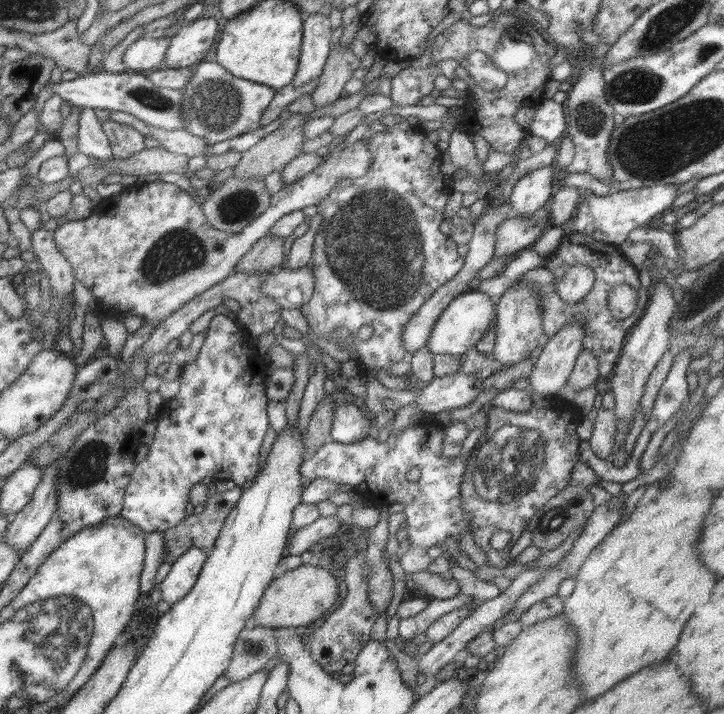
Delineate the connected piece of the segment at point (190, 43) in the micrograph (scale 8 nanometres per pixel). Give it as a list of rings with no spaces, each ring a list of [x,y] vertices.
[[[192,20],[173,34],[169,41],[161,68],[187,68],[203,61],[217,34],[217,20]]]

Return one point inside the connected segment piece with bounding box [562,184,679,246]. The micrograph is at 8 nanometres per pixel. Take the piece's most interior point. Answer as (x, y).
(609, 219)

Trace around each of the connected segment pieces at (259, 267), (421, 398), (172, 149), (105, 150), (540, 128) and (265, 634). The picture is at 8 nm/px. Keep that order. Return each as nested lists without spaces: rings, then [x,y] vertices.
[[[263,236],[253,247],[243,255],[243,258],[234,266],[234,272],[247,272],[247,274],[265,274],[267,270],[276,269],[283,265],[283,239]]]
[[[463,373],[434,377],[417,392],[414,406],[424,414],[437,414],[450,408],[461,408],[471,403],[479,394],[480,382]]]
[[[153,126],[149,128],[148,137],[155,139],[167,152],[191,157],[203,156],[208,146],[201,138],[187,133],[182,127],[175,130],[161,130]]]
[[[81,108],[77,130],[77,151],[99,161],[112,157],[111,146],[101,131],[93,109]]]
[[[543,99],[533,108],[535,113],[527,132],[533,137],[541,137],[546,144],[553,144],[566,131],[564,108],[564,104]]]
[[[257,625],[249,630],[243,628],[232,645],[229,665],[222,675],[231,683],[245,680],[277,656],[276,651],[274,630]]]

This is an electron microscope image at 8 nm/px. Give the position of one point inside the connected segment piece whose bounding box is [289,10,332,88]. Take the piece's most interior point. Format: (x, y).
(315, 44)

